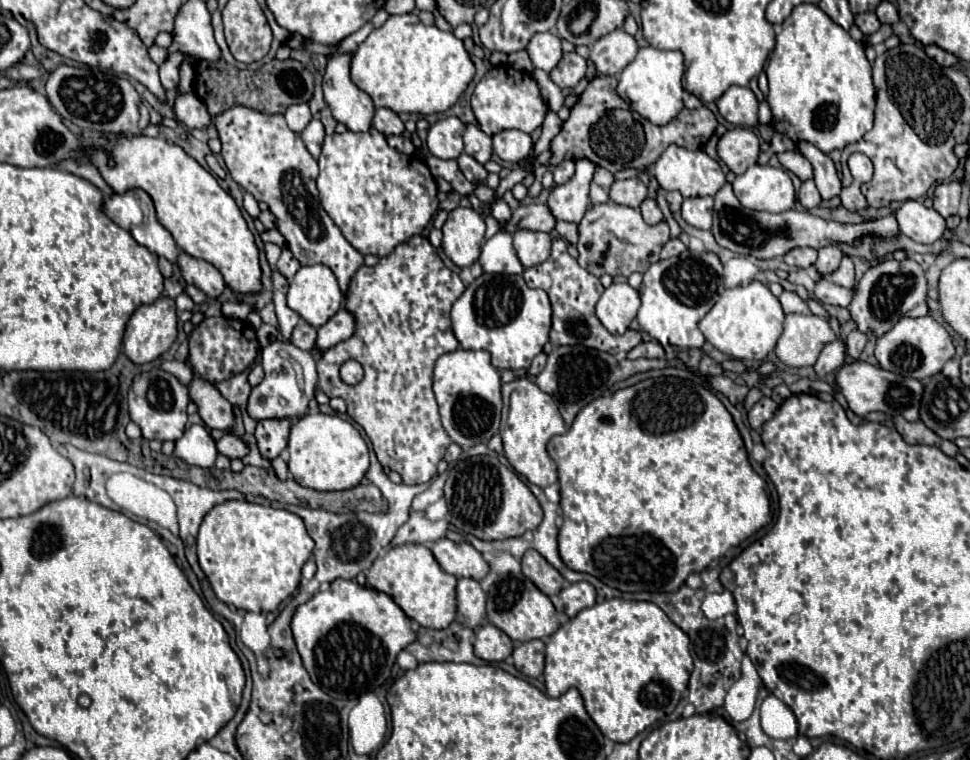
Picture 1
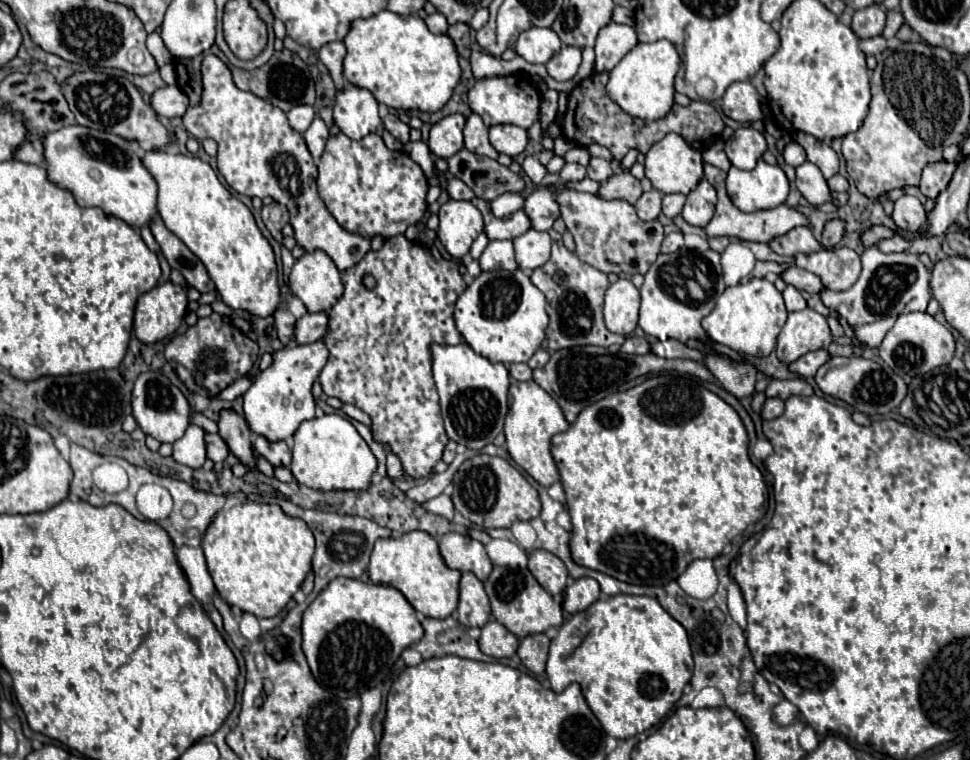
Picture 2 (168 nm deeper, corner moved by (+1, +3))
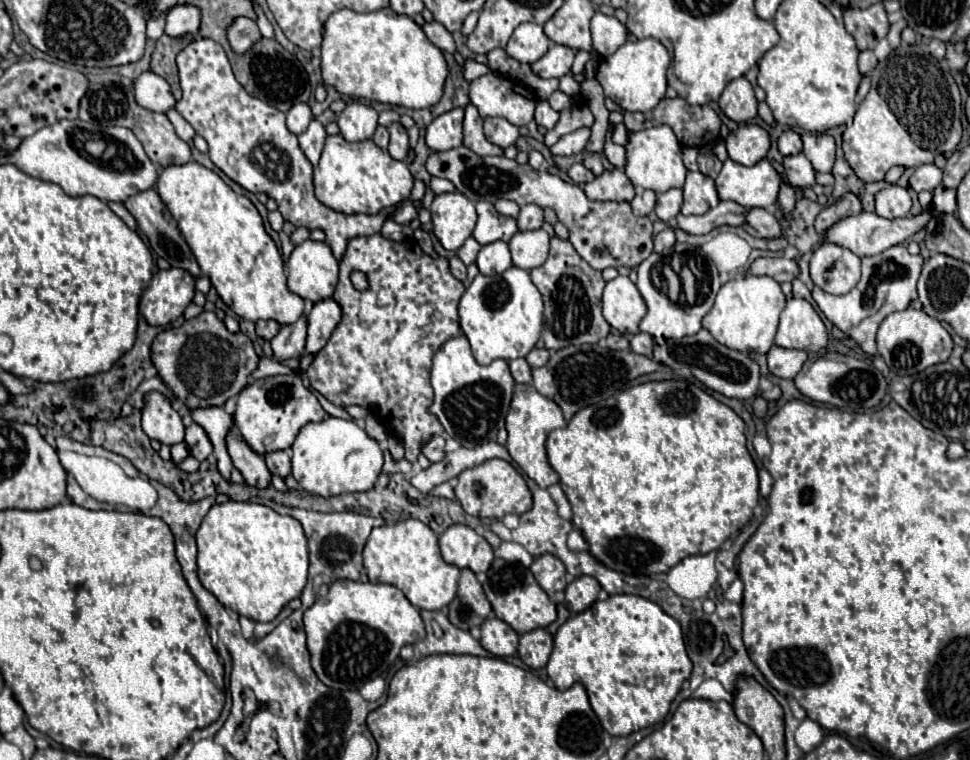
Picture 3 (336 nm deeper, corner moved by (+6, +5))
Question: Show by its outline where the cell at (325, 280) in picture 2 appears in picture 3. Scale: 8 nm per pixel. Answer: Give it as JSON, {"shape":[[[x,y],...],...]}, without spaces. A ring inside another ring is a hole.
{"shape":[[[305,240],[295,246],[287,262],[287,288],[311,302],[333,296],[339,262],[327,242]]]}

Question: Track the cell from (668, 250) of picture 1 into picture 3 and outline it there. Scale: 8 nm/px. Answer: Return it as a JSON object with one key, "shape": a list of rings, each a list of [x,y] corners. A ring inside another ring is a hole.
{"shape":[[[665,228],[663,232],[659,232],[657,236],[655,236],[655,252],[663,252],[665,248],[671,248],[675,244],[675,232],[673,232],[673,228]]]}

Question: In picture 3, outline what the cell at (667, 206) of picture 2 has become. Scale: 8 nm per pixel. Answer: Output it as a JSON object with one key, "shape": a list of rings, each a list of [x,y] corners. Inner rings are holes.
{"shape":[[[671,188],[663,194],[657,194],[657,206],[655,206],[655,214],[663,220],[669,222],[671,218],[675,218],[681,210],[683,204],[683,190],[681,188]]]}

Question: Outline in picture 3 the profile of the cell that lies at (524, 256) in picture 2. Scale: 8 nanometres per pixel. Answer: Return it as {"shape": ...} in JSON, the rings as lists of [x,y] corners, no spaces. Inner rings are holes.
{"shape":[[[545,230],[517,232],[509,242],[511,258],[517,268],[533,270],[539,268],[549,254],[549,234]]]}

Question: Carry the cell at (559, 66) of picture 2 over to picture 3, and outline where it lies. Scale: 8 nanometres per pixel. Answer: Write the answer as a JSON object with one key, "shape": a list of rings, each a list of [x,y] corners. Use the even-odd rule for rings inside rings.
{"shape":[[[551,44],[547,54],[531,64],[531,70],[541,78],[561,78],[571,72],[575,52],[561,44]]]}

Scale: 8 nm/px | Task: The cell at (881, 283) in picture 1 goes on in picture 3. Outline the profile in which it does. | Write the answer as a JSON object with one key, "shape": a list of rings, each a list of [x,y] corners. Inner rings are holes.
{"shape":[[[897,244],[881,254],[861,258],[861,280],[851,292],[843,296],[831,296],[819,288],[813,288],[813,300],[817,302],[819,310],[831,324],[843,330],[843,334],[847,334],[849,338],[853,338],[867,354],[875,356],[877,354],[875,334],[883,318],[887,314],[906,309],[918,298],[916,286],[921,266],[923,258],[919,254],[911,256],[903,244]]]}

